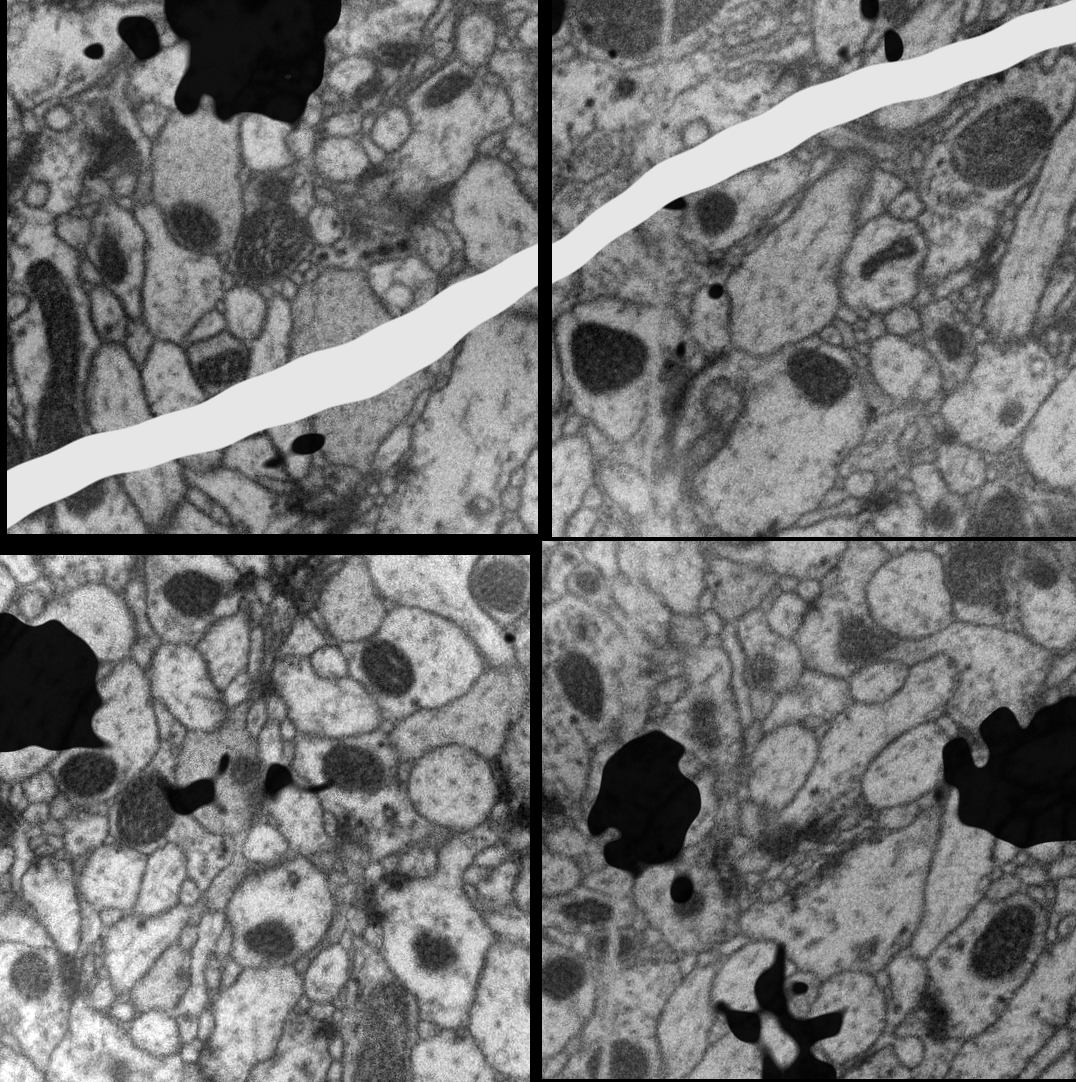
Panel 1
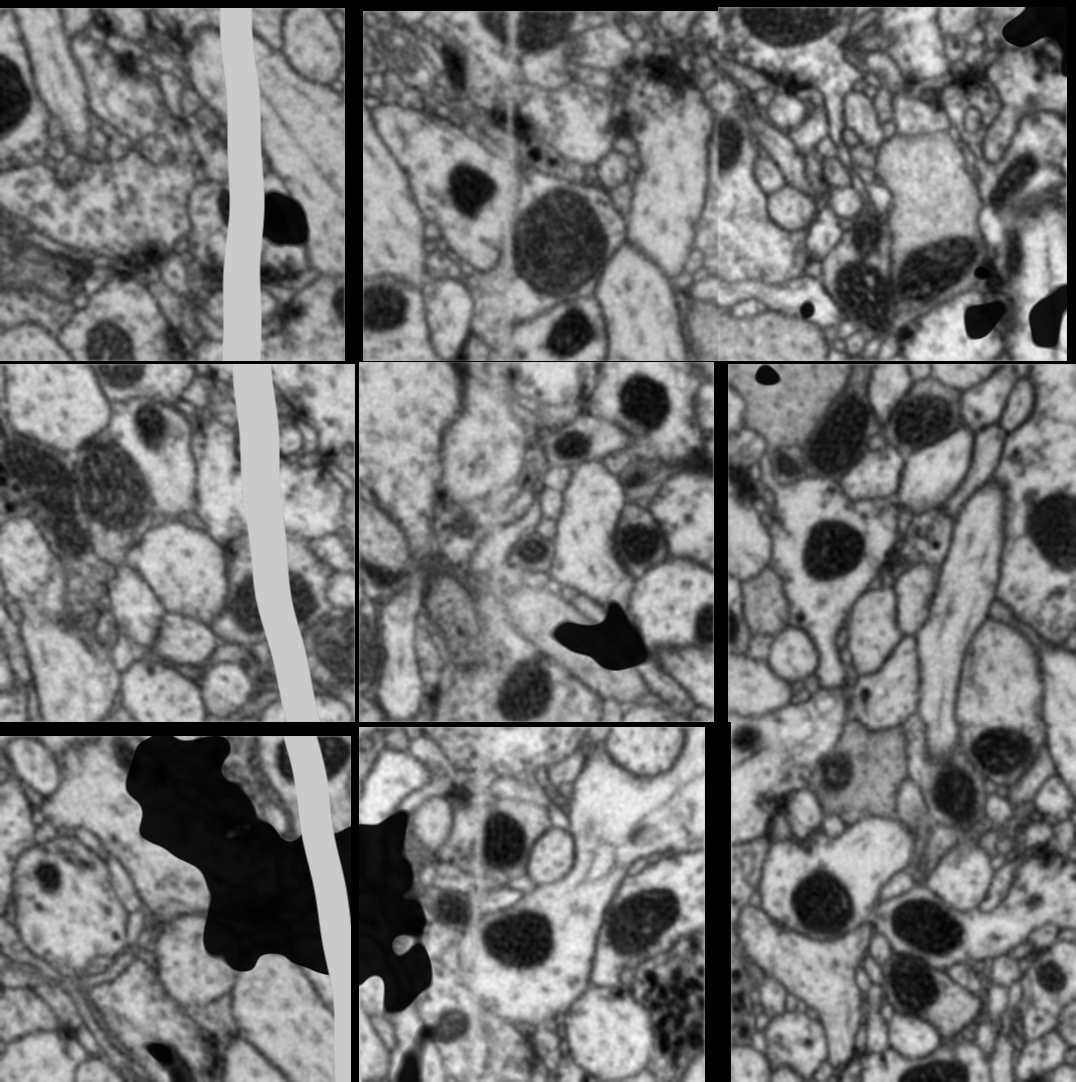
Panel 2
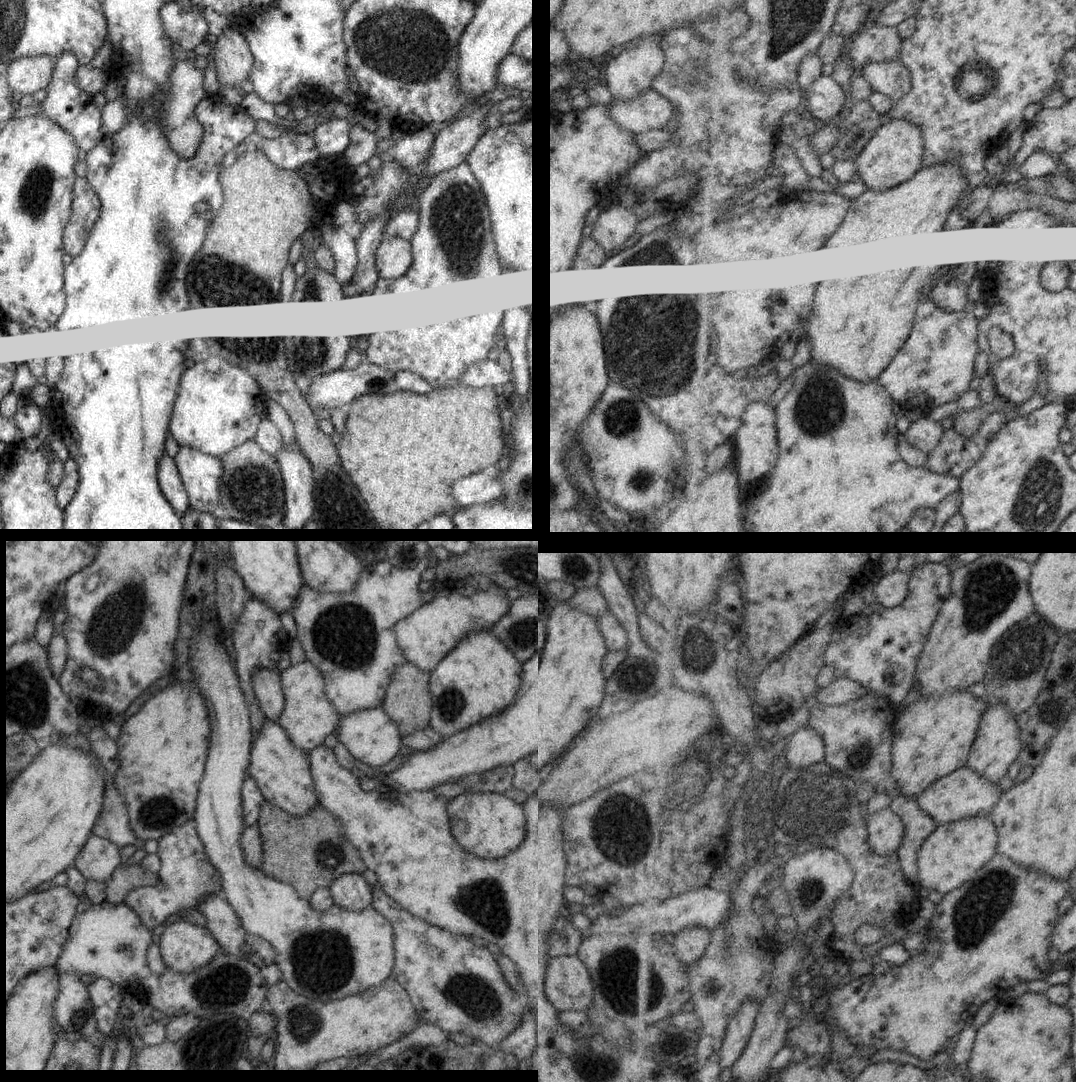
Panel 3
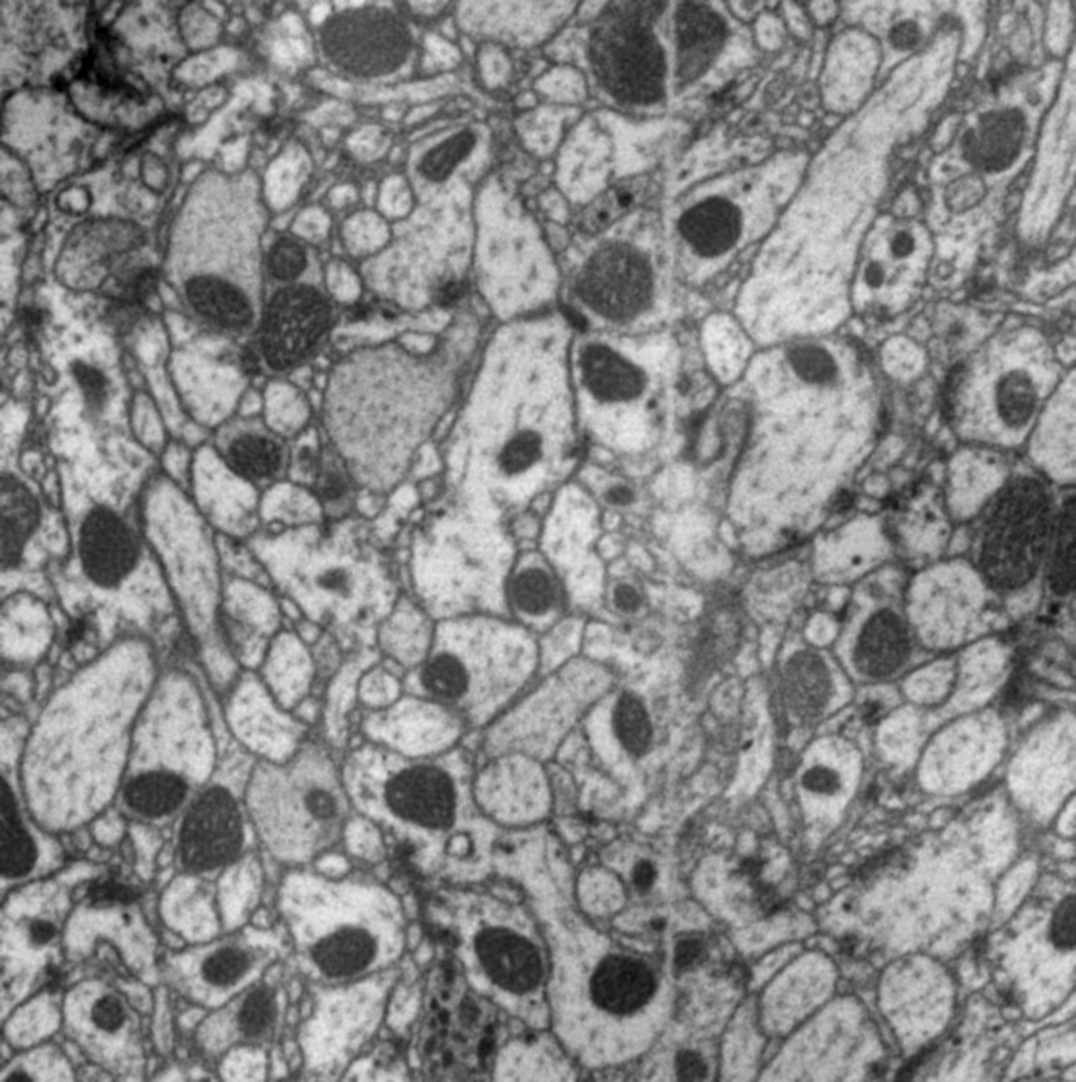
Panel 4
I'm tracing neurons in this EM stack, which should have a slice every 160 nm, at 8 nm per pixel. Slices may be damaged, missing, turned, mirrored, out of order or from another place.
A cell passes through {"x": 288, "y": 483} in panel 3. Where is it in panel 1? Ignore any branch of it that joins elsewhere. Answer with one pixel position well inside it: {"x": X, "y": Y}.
{"x": 245, "y": 309}

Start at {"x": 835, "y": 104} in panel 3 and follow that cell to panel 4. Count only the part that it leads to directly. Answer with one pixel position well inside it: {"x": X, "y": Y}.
{"x": 771, "y": 33}

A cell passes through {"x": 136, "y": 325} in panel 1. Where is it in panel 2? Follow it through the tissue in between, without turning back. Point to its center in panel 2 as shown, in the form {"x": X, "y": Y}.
{"x": 989, "y": 443}

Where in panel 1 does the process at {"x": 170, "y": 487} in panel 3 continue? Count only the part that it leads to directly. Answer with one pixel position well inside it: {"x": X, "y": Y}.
{"x": 107, "y": 313}

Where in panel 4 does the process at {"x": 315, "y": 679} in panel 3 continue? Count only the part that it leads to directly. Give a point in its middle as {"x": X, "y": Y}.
{"x": 288, "y": 670}

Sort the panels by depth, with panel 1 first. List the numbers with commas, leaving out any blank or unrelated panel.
1, 4, 2, 3

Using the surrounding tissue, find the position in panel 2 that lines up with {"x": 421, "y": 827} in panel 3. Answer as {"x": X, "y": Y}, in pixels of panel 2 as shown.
{"x": 741, "y": 744}

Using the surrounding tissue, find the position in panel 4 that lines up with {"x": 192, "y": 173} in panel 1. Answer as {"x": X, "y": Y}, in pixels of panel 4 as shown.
{"x": 209, "y": 251}

